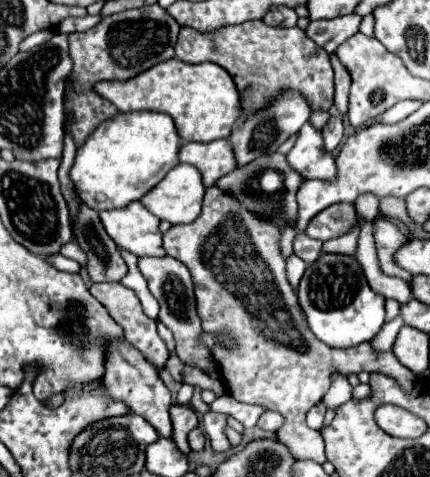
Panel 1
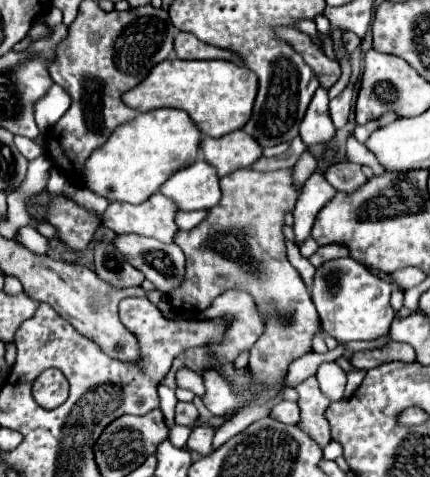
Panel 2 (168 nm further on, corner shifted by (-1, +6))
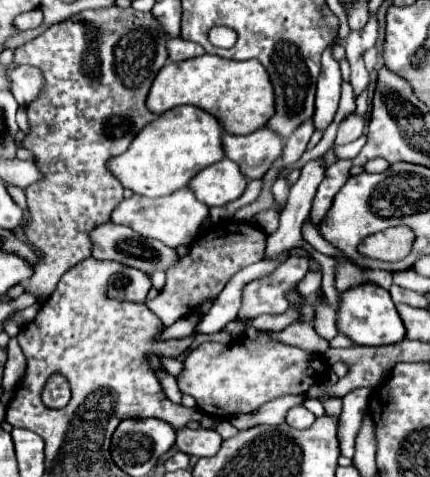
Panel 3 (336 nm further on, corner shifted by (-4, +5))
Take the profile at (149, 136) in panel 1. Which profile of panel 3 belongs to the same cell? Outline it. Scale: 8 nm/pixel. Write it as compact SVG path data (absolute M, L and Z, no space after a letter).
M180 105L148 123L148 127L144 127L144 131L140 131L140 135L132 141L132 147L108 163L108 167L112 167L114 175L124 183L124 187L132 189L134 193L146 197L170 195L188 187L196 173L224 159L222 135L224 129L214 115L194 105Z

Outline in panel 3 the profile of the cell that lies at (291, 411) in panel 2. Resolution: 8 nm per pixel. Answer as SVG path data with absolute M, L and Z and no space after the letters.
M298 405L298 407L292 407L286 415L286 423L294 429L308 429L312 423L316 421L314 413L310 413L306 407Z

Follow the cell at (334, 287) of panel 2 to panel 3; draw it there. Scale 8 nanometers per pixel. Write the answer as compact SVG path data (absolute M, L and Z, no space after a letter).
M358 285L342 293L342 305L338 311L338 329L356 341L356 345L390 345L406 339L406 327L390 299L390 293L378 285Z

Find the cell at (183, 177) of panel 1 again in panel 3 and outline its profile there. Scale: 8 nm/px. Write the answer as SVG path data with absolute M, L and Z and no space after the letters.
M224 157L222 163L214 163L212 167L200 171L200 175L192 179L190 189L196 191L196 197L202 203L214 207L238 199L244 193L246 185L248 185L248 177L242 175L240 167L234 161Z

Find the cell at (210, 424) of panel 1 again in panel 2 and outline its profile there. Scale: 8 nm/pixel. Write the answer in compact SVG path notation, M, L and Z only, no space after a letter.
M209 370L203 374L203 382L207 388L207 394L203 396L203 404L207 410L215 416L225 416L229 408L235 408L243 402L243 396L237 396L229 382L215 370Z

